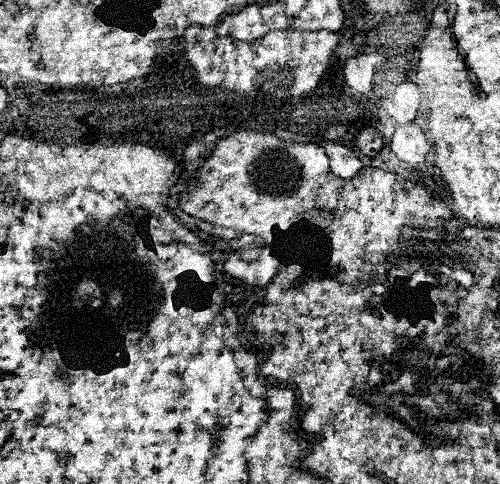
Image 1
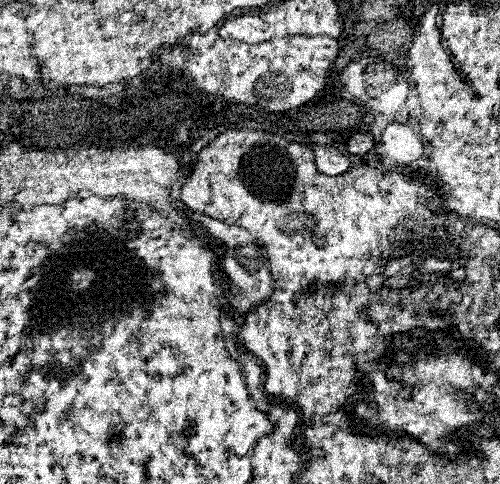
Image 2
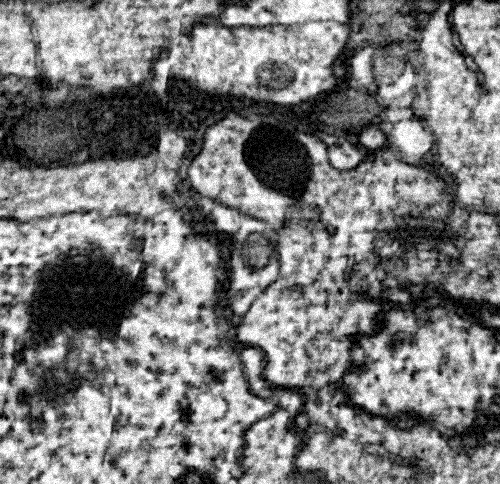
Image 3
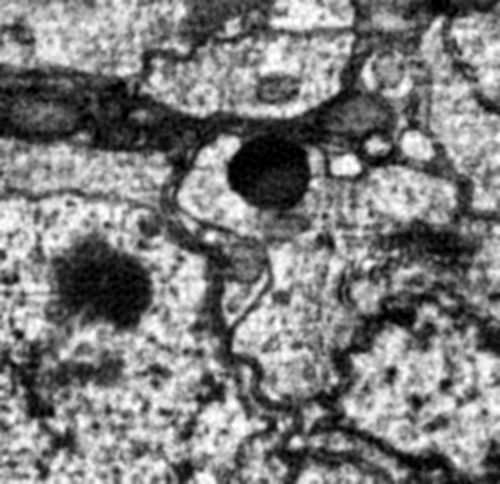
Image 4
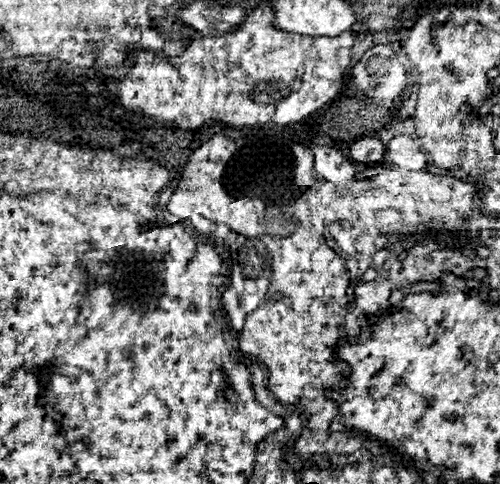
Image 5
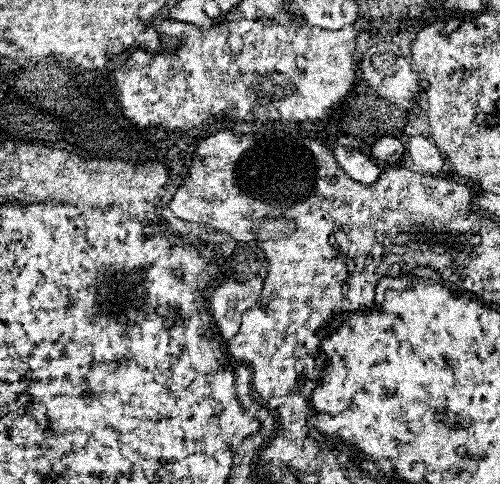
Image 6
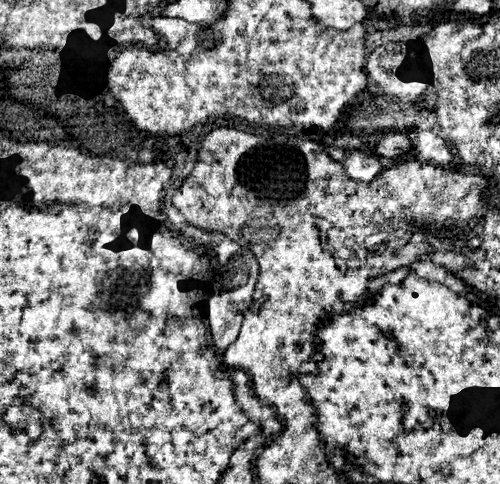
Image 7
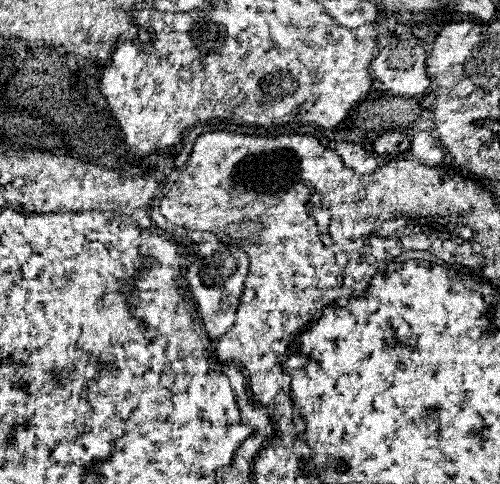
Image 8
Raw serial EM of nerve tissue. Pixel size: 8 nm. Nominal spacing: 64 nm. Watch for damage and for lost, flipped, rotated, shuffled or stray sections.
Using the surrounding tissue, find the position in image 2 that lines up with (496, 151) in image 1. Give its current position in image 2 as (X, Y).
(486, 150)

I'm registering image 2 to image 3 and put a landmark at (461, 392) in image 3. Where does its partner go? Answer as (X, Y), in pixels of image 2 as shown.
(462, 422)

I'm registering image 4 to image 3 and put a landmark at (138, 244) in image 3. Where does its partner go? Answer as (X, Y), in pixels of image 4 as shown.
(140, 229)

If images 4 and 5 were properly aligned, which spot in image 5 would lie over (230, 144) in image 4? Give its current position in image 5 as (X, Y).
(222, 149)

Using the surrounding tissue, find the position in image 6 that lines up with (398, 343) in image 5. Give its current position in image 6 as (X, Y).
(383, 345)

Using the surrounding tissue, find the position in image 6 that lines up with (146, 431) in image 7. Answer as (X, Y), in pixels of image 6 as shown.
(153, 433)

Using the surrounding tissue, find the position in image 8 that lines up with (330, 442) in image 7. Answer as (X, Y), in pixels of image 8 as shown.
(321, 446)

